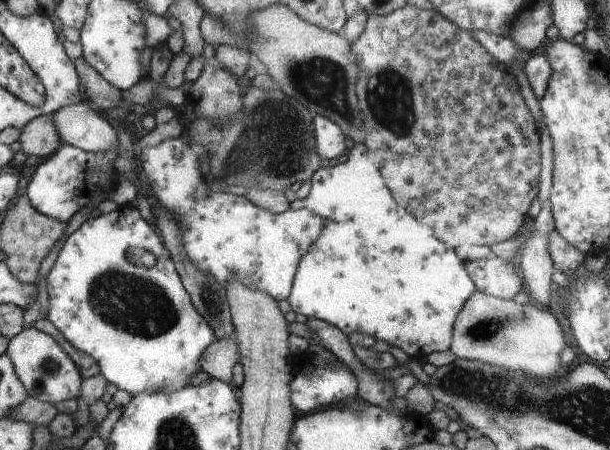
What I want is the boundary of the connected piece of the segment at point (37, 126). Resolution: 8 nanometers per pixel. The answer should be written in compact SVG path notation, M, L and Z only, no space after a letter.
M50 113L31 120L21 132L21 148L28 156L35 155L42 160L52 156L63 144Z

